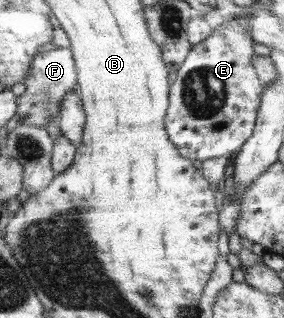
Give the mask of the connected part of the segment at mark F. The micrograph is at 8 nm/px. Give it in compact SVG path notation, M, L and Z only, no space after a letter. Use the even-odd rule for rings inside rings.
M49 47L33 60L25 83L26 90L18 97L18 123L28 123L37 127L47 127L51 119L58 121L62 103L68 93L79 90L78 70L74 51L69 48Z

